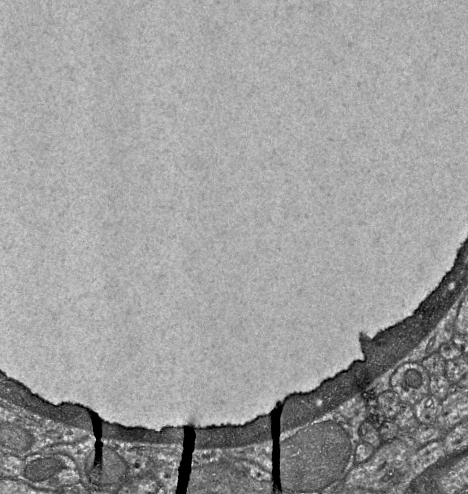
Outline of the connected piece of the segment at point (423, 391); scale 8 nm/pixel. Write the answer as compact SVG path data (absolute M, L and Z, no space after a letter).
M409 362L397 368L390 387L401 403L413 406L429 394L429 380L430 374L419 362Z

